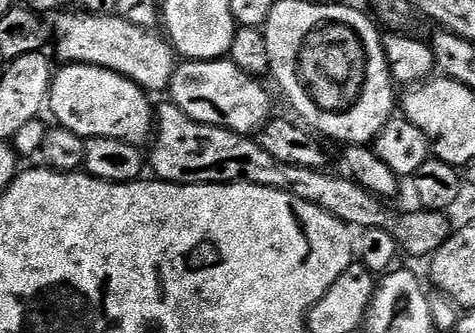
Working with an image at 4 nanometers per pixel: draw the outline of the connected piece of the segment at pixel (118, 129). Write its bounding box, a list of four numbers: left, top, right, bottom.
[49,64,156,144]

